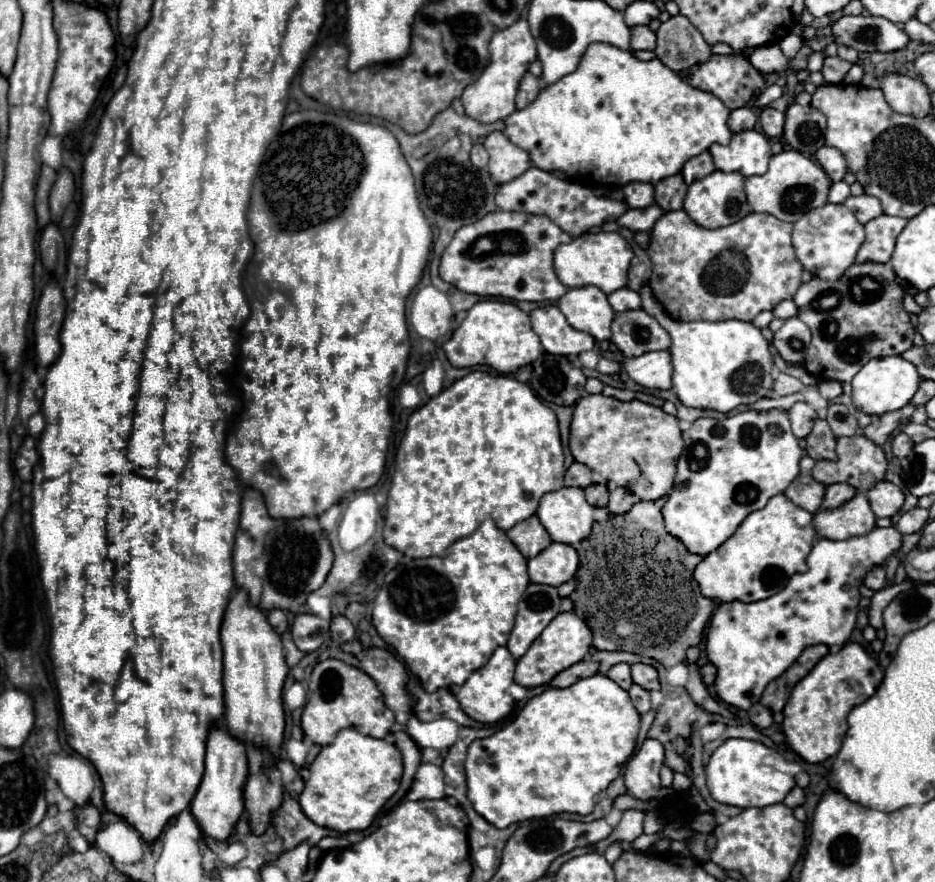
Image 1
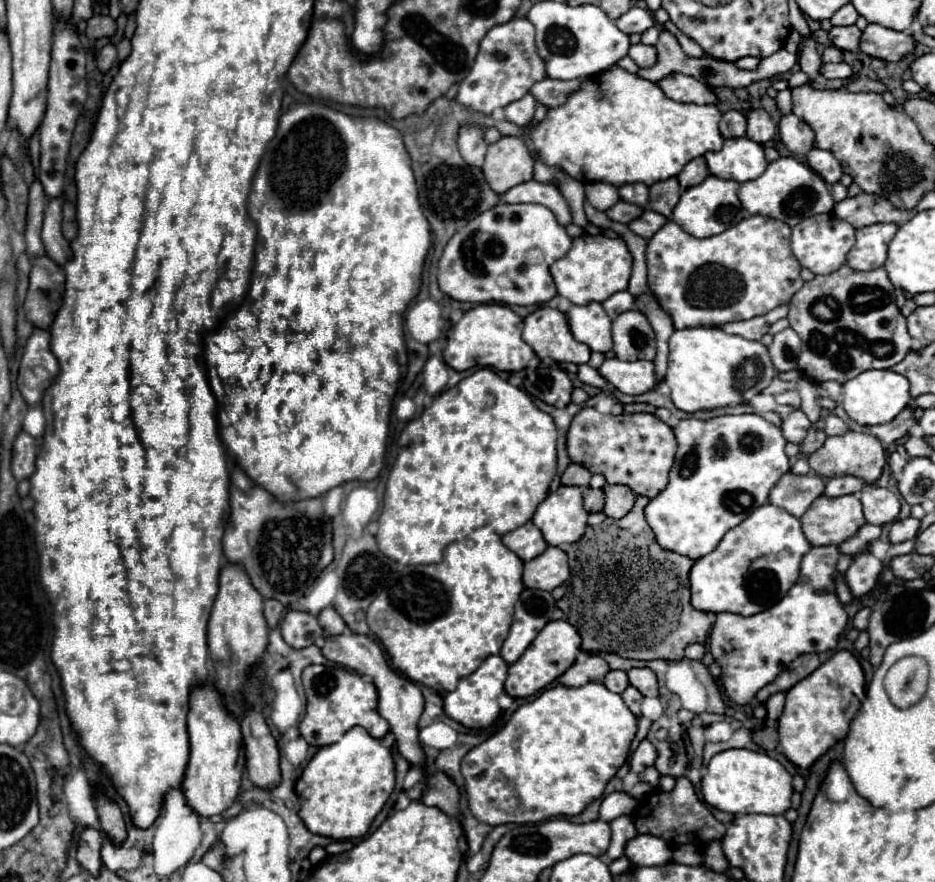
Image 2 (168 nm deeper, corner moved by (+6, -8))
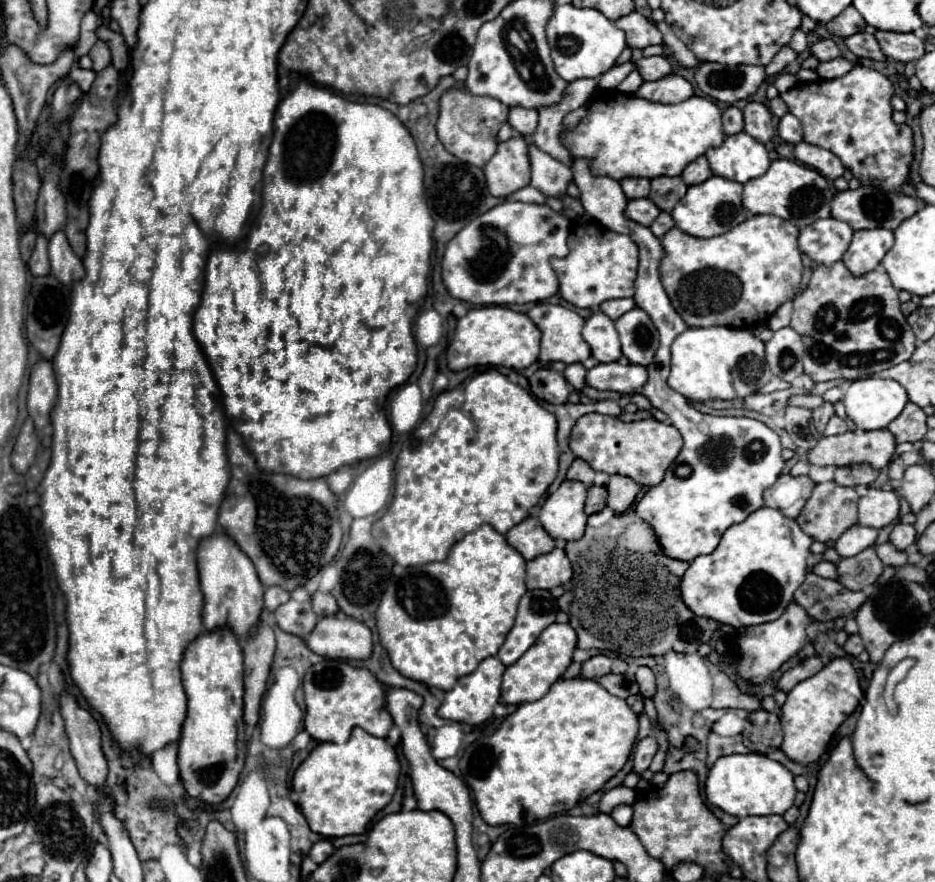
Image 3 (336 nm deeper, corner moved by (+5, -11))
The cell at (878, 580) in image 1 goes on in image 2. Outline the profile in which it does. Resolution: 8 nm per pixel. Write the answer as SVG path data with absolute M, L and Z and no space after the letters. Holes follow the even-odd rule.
M861 552L853 556L851 566L845 572L847 586L855 598L865 596L877 582L877 576L883 570L883 562L877 560L871 552Z

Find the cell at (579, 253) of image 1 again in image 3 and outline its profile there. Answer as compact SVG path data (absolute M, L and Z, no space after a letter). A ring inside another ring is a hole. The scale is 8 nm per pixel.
M598 223L576 225L568 237L570 253L564 259L554 259L552 267L560 281L560 295L564 301L582 307L598 309L608 299L632 297L638 267L638 247L628 235L614 233Z

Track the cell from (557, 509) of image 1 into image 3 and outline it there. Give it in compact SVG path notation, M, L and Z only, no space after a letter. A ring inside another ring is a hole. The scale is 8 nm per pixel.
M564 481L540 507L540 523L558 543L576 541L584 535L588 515L584 513L586 487L580 481Z

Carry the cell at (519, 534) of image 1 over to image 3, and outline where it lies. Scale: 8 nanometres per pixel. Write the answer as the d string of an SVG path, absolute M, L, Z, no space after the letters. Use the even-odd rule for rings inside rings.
M532 515L526 521L518 523L516 527L512 527L506 533L506 541L526 559L534 559L538 555L550 553L550 549L556 547L556 541L544 531L544 527L540 525L538 517Z

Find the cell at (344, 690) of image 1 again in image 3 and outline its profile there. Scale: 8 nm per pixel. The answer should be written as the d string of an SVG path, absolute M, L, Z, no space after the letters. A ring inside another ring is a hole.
M324 659L304 675L304 729L318 743L346 743L354 727L362 727L374 737L386 737L394 721L384 707L384 697L384 685L368 669L356 669L340 659Z

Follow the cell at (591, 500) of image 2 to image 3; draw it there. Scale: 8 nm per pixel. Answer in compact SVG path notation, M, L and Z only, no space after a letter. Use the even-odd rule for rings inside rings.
M588 487L588 499L586 499L586 513L592 515L592 513L600 513L604 507L606 507L606 499L608 499L608 493L606 493L606 487Z

